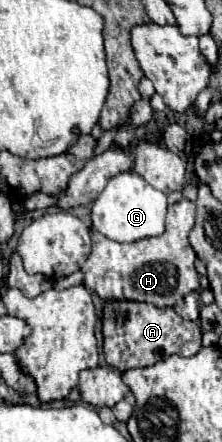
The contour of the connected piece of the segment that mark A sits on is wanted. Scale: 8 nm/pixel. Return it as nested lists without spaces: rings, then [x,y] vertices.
[[[107,300],[103,306],[103,354],[109,366],[125,372],[129,368],[153,366],[173,354],[193,356],[201,350],[199,324],[181,318],[173,308],[157,308],[135,300]]]

